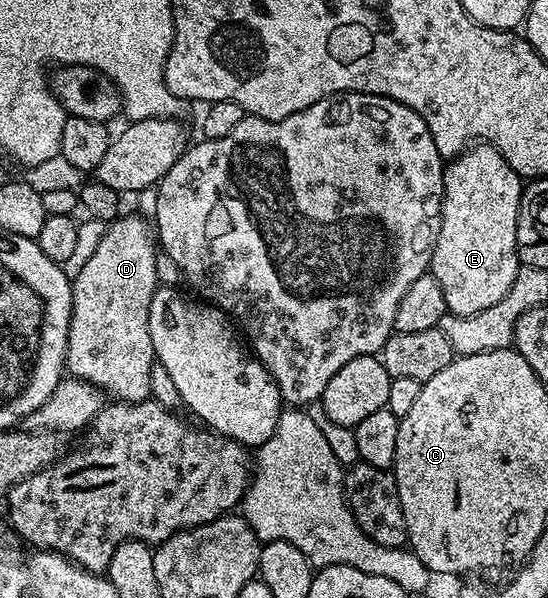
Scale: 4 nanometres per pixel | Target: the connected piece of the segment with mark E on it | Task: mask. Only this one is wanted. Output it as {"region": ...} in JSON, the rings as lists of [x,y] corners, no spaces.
{"region":[[[482,141],[468,146],[458,157],[450,160],[450,162],[444,166],[443,220],[441,221],[441,233],[437,237],[435,251],[431,254],[429,273],[433,277],[437,277],[437,285],[445,297],[445,305],[450,314],[472,315],[473,313],[481,313],[481,309],[489,309],[489,305],[497,305],[497,301],[501,301],[501,297],[505,297],[505,293],[509,293],[509,289],[513,285],[513,281],[517,277],[517,273],[521,266],[519,254],[517,253],[517,213],[519,212],[519,206],[521,205],[523,185],[524,180],[509,165],[509,161],[505,161],[505,157],[501,157],[501,153],[498,149],[492,147],[489,143],[484,143]]]}

